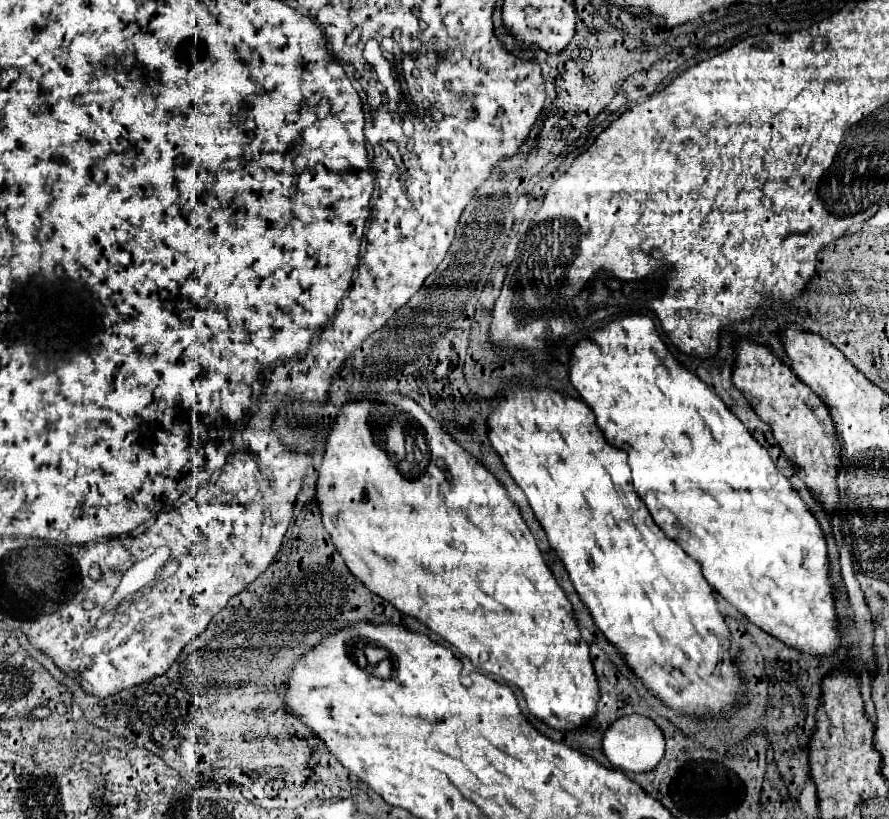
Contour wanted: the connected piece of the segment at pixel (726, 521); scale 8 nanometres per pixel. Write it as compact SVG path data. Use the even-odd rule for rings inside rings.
M628 316L622 320L616 320L616 324L606 324L604 328L596 330L592 334L592 340L580 340L572 352L570 362L570 380L574 388L580 392L582 400L592 408L596 416L596 424L604 432L604 438L608 444L624 450L628 454L628 464L632 468L632 482L636 494L642 498L646 508L650 510L654 522L676 540L696 562L700 562L704 578L708 584L726 598L742 616L746 616L752 624L762 628L772 638L784 642L786 646L814 658L834 656L838 648L842 646L840 640L840 628L836 622L836 606L834 606L834 586L830 582L830 564L828 564L828 552L826 552L826 538L824 532L816 520L816 516L810 512L810 508L800 498L798 490L790 484L790 480L780 472L780 468L772 462L766 448L760 446L748 428L726 408L726 404L716 396L714 390L710 390L700 378L696 378L690 370L686 370L682 364L676 362L676 358L668 352L666 344L660 340L654 322L648 316Z

